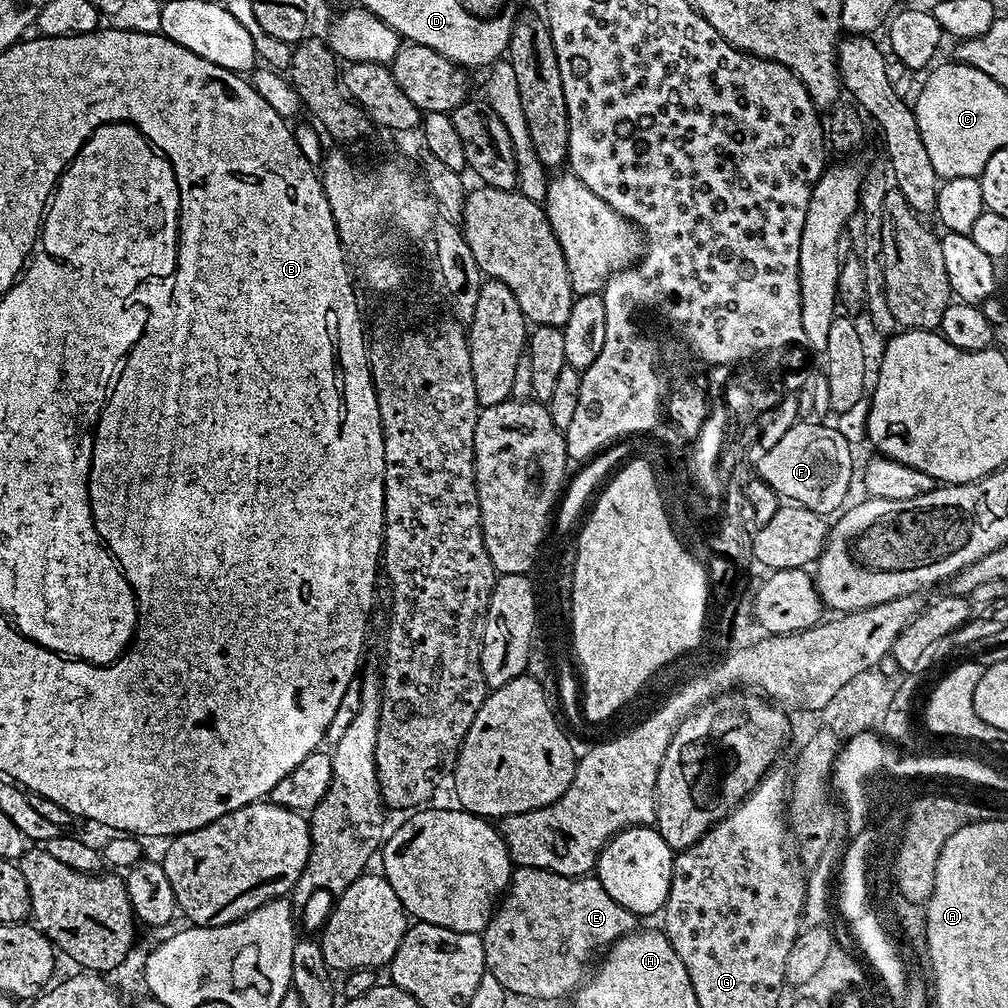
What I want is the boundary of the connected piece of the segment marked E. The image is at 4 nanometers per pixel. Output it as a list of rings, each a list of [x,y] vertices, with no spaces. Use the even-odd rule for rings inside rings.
[[[516,868],[512,881],[508,883],[498,907],[482,933],[484,966],[487,972],[494,974],[494,978],[498,978],[498,982],[502,982],[504,991],[513,997],[556,1000],[567,992],[568,995],[575,993],[584,983],[586,973],[593,963],[592,955],[599,948],[604,950],[615,944],[633,931],[637,924],[637,916],[618,906],[618,902],[614,902],[614,898],[610,898],[610,894],[602,890],[602,882],[595,875],[563,876],[541,868]]]

